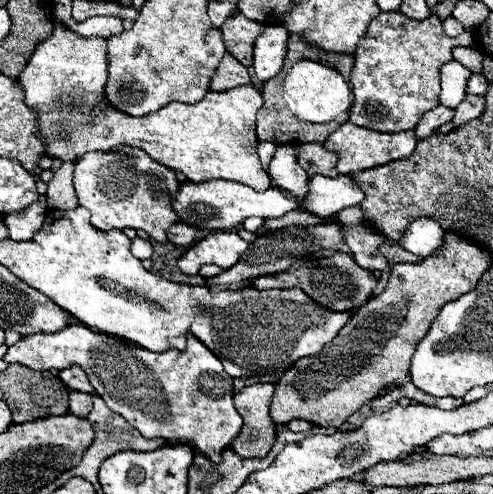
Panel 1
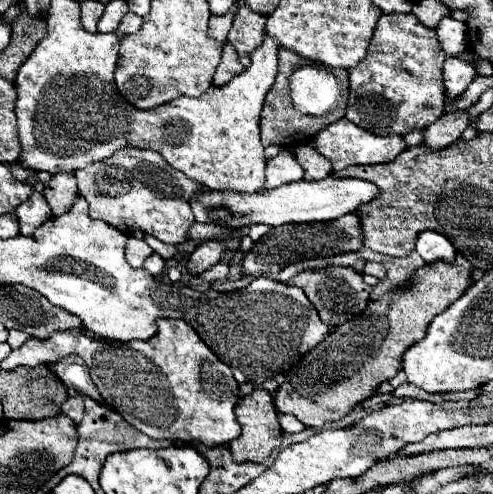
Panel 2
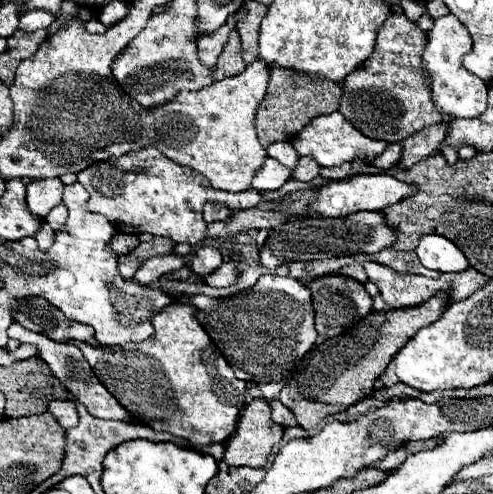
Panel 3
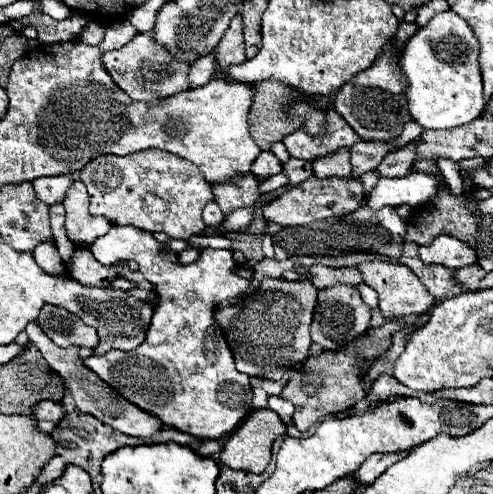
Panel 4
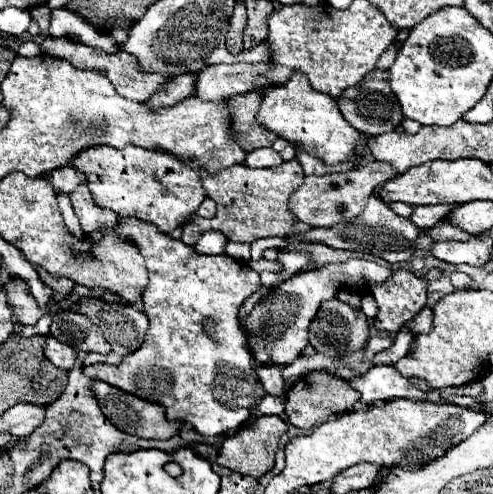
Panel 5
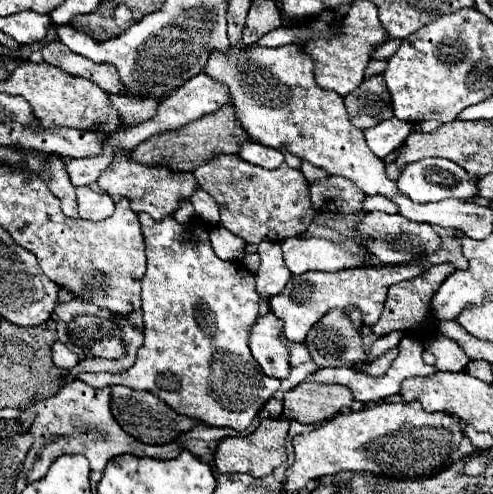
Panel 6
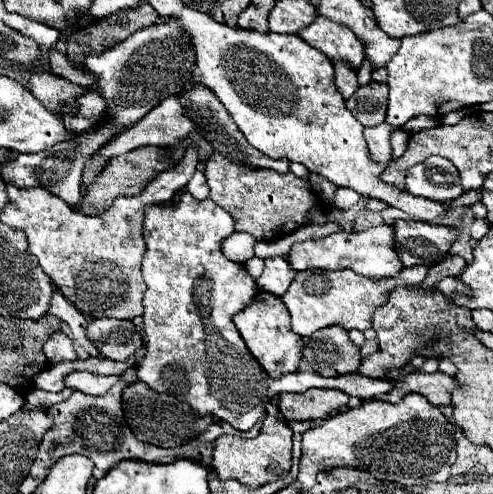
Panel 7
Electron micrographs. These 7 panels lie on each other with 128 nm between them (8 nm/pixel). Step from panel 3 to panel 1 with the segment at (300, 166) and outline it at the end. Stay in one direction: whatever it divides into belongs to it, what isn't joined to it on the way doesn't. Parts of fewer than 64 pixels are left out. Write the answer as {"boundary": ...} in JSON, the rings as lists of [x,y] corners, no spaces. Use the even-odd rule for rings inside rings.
{"boundary":[[[306,142],[298,146],[298,164],[306,170],[306,174],[312,178],[316,174],[336,178],[336,160],[338,154],[324,148],[324,144],[318,142]]]}

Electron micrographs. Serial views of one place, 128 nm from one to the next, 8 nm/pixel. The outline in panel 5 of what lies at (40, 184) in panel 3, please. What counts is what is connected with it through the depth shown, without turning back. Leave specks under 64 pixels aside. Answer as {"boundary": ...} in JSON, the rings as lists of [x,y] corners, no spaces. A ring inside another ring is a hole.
{"boundary":[[[72,166],[58,168],[56,172],[48,174],[48,182],[52,184],[56,194],[72,194],[76,190],[76,186],[84,182],[84,172],[74,170]]]}

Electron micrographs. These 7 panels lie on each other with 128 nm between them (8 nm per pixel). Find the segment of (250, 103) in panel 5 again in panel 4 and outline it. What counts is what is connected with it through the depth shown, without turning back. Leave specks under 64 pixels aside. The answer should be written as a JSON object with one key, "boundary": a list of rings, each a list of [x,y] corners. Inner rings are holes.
{"boundary":[[[264,80],[264,82],[260,82],[260,84],[254,86],[254,102],[252,102],[252,108],[250,108],[248,122],[250,122],[252,138],[256,140],[256,144],[262,150],[270,150],[270,144],[284,140],[284,136],[292,134],[294,130],[298,130],[304,124],[304,120],[300,116],[292,116],[286,110],[288,106],[292,106],[296,102],[308,102],[314,108],[320,108],[320,110],[328,110],[330,108],[330,98],[328,96],[302,94],[296,88],[292,88],[292,86],[284,84],[284,82],[278,82],[278,80]]]}

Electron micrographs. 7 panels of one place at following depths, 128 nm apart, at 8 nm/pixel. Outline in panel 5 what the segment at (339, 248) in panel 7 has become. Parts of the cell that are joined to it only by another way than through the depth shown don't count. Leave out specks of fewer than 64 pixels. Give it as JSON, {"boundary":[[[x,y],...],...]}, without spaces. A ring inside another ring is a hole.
{"boundary":[[[280,250],[278,252],[278,260],[284,266],[284,270],[280,272],[280,278],[286,278],[286,274],[300,272],[304,266],[310,264],[310,260],[308,260],[306,254],[302,254],[302,252],[290,252],[290,250]]]}

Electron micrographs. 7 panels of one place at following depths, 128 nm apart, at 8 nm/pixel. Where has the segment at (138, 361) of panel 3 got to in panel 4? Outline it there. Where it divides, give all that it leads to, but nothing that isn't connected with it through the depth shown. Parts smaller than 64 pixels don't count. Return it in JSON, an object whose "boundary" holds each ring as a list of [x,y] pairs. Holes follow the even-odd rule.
{"boundary":[[[112,226],[108,234],[100,236],[90,246],[90,250],[100,264],[116,264],[122,258],[136,260],[140,264],[140,272],[144,274],[144,278],[150,284],[154,284],[158,304],[142,346],[138,346],[132,352],[110,350],[104,356],[88,356],[84,364],[92,368],[120,396],[124,396],[128,402],[136,404],[144,412],[160,418],[166,426],[172,426],[198,440],[220,440],[232,434],[244,420],[244,416],[252,410],[252,388],[248,382],[250,378],[246,374],[236,372],[230,348],[220,332],[220,326],[212,318],[216,304],[240,296],[250,286],[248,280],[234,274],[236,262],[232,260],[232,251],[206,248],[197,261],[182,266],[176,264],[178,256],[166,254],[162,250],[162,244],[156,242],[150,232],[140,232],[138,228],[128,226]]]}

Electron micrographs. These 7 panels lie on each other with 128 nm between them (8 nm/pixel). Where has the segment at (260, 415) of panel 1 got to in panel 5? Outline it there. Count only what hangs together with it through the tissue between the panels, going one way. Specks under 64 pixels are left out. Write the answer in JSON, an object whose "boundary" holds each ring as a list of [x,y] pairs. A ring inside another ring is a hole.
{"boundary":[[[260,416],[250,426],[244,426],[236,434],[224,438],[222,448],[220,448],[220,456],[218,456],[216,462],[224,468],[234,470],[234,472],[250,474],[254,478],[260,478],[262,474],[272,470],[274,454],[278,450],[278,440],[286,430],[288,430],[288,426],[280,416]]]}

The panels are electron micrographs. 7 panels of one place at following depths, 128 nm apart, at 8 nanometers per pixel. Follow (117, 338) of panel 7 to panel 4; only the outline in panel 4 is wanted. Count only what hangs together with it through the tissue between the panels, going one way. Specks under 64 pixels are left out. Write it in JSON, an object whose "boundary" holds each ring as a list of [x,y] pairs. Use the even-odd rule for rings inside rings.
{"boundary":[[[44,304],[36,324],[48,334],[50,340],[54,340],[58,346],[86,346],[96,348],[98,346],[98,334],[92,326],[86,326],[78,316],[72,316],[68,310]]]}

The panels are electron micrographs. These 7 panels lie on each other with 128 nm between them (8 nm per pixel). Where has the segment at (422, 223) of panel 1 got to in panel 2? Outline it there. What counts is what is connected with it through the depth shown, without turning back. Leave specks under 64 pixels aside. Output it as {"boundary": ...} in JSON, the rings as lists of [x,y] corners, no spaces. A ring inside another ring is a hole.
{"boundary":[[[424,230],[418,234],[416,240],[416,252],[420,254],[420,258],[430,264],[436,260],[448,260],[452,262],[456,256],[454,246],[448,242],[446,236],[434,232],[434,230]]]}

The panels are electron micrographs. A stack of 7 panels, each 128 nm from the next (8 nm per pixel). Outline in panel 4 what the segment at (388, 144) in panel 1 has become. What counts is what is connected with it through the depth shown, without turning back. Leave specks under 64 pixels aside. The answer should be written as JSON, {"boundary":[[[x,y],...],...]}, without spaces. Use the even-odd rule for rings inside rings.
{"boundary":[[[328,110],[324,134],[312,136],[304,128],[298,128],[296,132],[288,134],[282,142],[288,148],[292,158],[314,162],[314,160],[318,160],[322,156],[330,156],[342,148],[350,148],[356,142],[362,142],[362,138],[348,126],[348,122],[336,110]]]}

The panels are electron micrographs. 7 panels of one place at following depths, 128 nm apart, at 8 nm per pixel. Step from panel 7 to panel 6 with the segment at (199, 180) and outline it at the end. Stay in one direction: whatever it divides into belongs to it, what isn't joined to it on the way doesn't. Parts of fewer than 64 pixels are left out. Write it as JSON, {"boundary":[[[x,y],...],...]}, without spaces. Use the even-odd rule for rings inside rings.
{"boundary":[[[202,188],[196,190],[196,196],[192,196],[190,202],[192,202],[198,218],[202,218],[206,224],[218,224],[218,220],[220,220],[220,216],[218,216],[218,204]]]}

